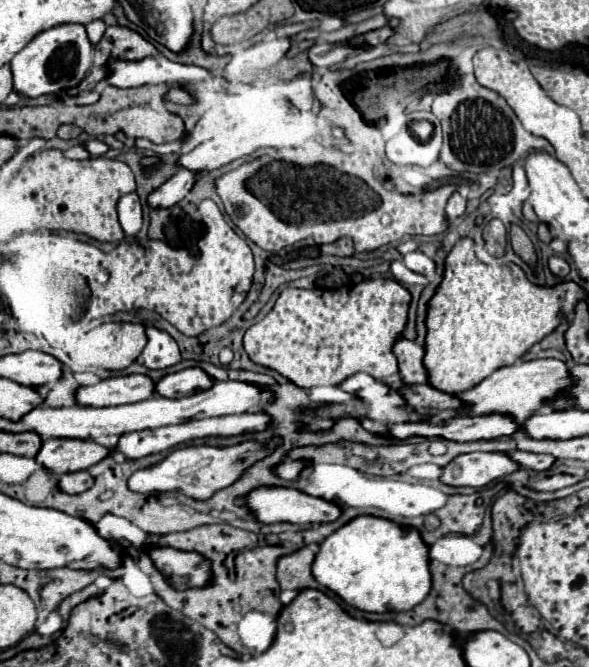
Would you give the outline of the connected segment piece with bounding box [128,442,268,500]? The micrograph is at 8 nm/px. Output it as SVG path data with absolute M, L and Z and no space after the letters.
M242 442L238 446L228 448L212 448L212 446L194 446L194 448L178 448L174 450L166 460L162 460L156 466L138 470L130 476L128 488L132 492L148 494L148 492L182 492L196 500L210 498L216 490L230 486L238 480L238 476L250 468L256 460L266 456L268 450L264 450L258 442Z

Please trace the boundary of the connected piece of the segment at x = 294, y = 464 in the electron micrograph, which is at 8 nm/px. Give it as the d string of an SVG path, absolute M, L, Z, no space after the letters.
M284 460L280 466L276 466L276 476L284 478L286 482L296 482L300 478L300 472L310 466L310 460Z

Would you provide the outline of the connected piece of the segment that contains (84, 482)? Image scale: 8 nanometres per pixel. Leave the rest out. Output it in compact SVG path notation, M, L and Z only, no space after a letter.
M78 470L78 472L72 472L72 474L62 474L58 478L60 482L60 490L66 492L66 494L80 494L80 492L86 492L94 478L90 476L88 470Z

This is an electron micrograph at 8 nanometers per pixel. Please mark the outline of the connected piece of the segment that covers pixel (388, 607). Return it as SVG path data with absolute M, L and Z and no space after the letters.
M356 516L340 530L332 532L322 544L312 564L314 578L330 592L338 594L346 604L364 612L404 612L418 606L432 586L428 546L420 538L420 532L412 526L400 526L392 520L378 516Z

